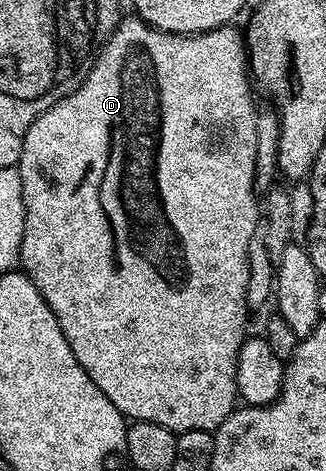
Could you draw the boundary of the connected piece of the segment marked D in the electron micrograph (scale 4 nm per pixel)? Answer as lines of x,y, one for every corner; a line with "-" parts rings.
137,16
123,17
117,28
112,32
112,36
106,42
101,43
96,57
93,59
88,76
67,98
62,98
55,106
45,110
36,121
28,128
24,136
24,148
20,152
20,160
17,169
20,172
20,184
24,188
24,208
26,209
26,219
24,220
24,234
20,244
21,269
36,284
40,296
52,308
56,320
60,324
60,332
64,332
64,340
68,340
68,348
72,348
72,356
80,360
80,368
92,376
92,384
116,404
116,408
122,413
123,418
136,422
151,422
160,424
164,428
174,431
175,435
183,434
189,430
209,430
211,432
218,429
226,417
236,409
239,401
238,385
236,384
236,364
238,363
238,353
243,342
248,337
246,331
246,293
248,292
248,276
250,275
250,243
255,241
256,231
260,226
260,198
254,193
254,173
256,172
256,120
258,119
259,107
254,106
254,94
250,91
252,78
248,73
248,51
244,41
244,34
241,29
237,30
237,25
231,24
221,26
215,30
205,30
202,34
169,34
163,30
157,30
155,26
149,26

